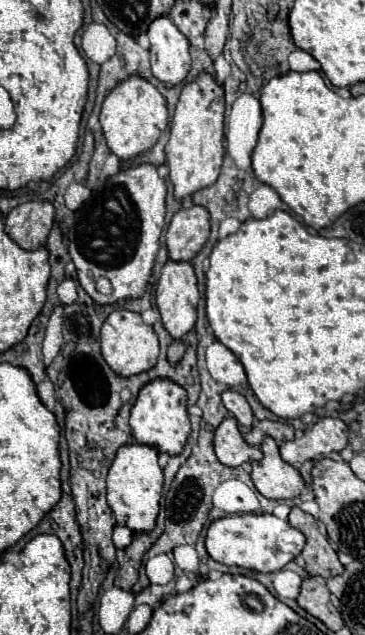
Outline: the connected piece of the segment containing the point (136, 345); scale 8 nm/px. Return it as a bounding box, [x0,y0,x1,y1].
[100,310,158,378]

